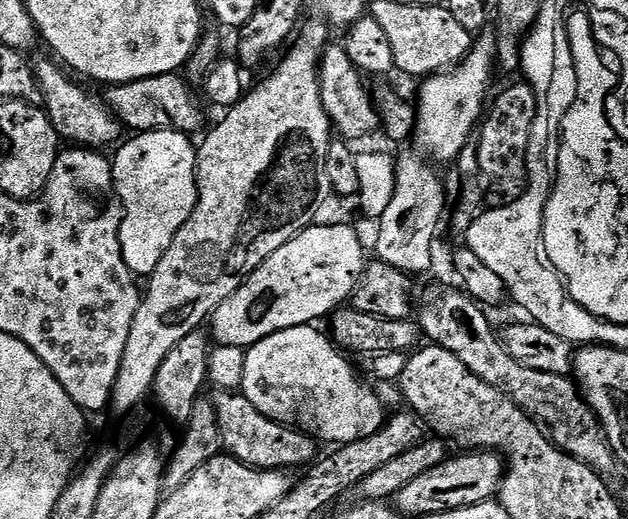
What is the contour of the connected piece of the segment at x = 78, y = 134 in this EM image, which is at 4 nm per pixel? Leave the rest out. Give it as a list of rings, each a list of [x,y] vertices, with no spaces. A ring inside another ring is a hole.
[[[55,61],[52,62],[35,63],[34,73],[40,84],[43,109],[61,139],[68,141],[69,138],[72,141],[69,143],[80,148],[105,148],[104,146],[110,145],[111,142],[119,143],[122,124],[116,119],[116,115],[97,95],[96,99],[94,95],[87,94],[78,83],[67,78],[69,75]]]

